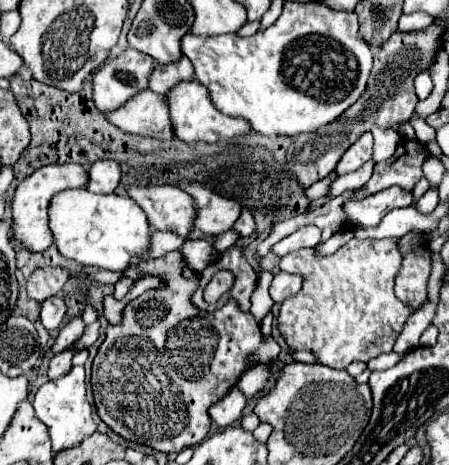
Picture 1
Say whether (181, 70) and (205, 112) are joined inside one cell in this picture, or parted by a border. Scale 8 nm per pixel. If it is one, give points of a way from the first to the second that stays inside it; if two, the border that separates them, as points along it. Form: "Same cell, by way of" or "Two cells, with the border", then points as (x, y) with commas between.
Two cells, with the border (165, 96), (167, 94), (170, 94), (170, 91), (173, 90), (174, 87), (177, 87), (179, 84), (190, 82), (191, 80), (196, 79)

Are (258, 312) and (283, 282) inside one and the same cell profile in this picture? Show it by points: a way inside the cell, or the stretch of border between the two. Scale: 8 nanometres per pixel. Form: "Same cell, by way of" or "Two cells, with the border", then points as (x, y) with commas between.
Two cells, with the border (275, 273), (271, 285), (269, 286), (270, 297), (274, 300), (275, 303)

